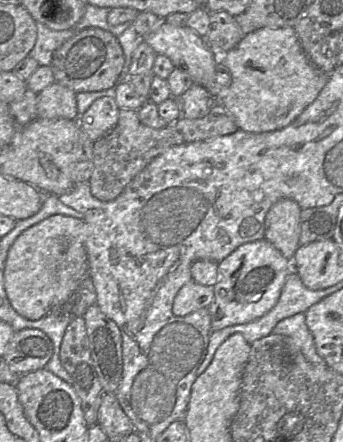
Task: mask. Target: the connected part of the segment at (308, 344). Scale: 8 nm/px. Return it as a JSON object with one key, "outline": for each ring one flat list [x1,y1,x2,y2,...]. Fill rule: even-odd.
{"outline":[[297,313,279,321,272,333,290,337,308,361,316,364,324,363,316,350,314,338,305,322,304,313]]}

